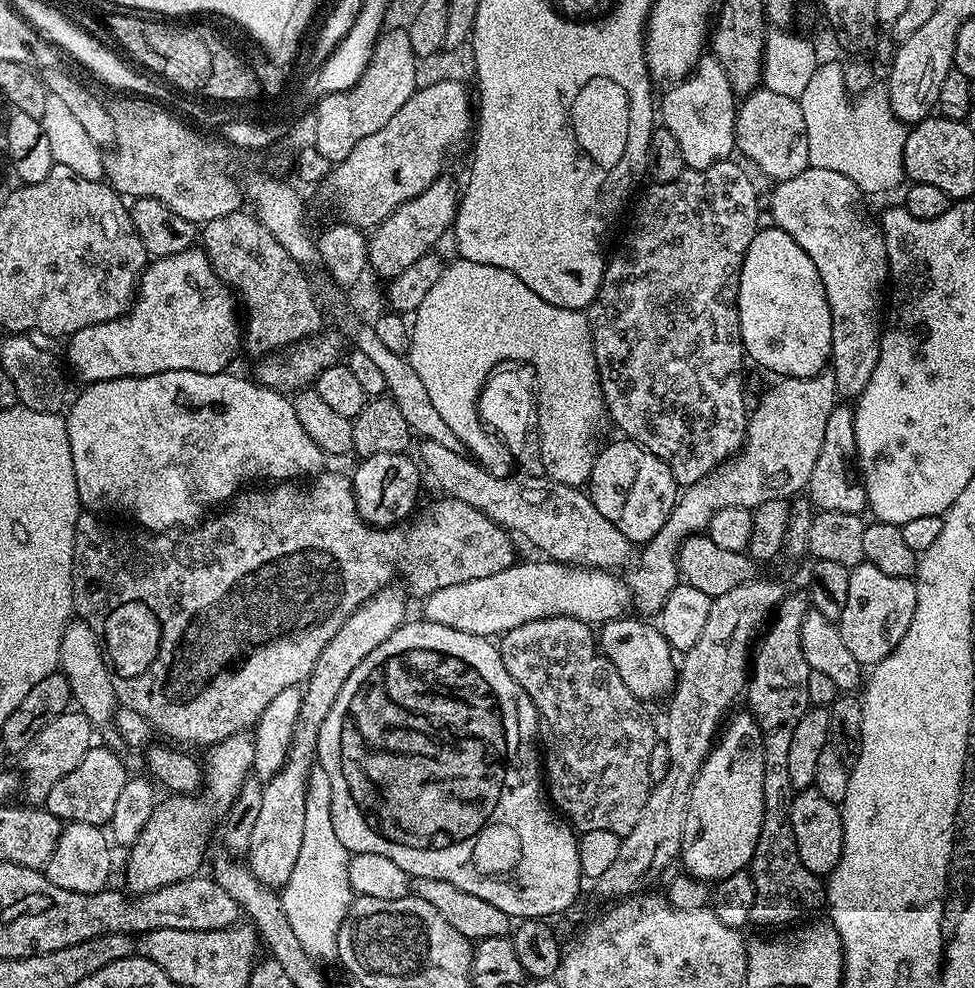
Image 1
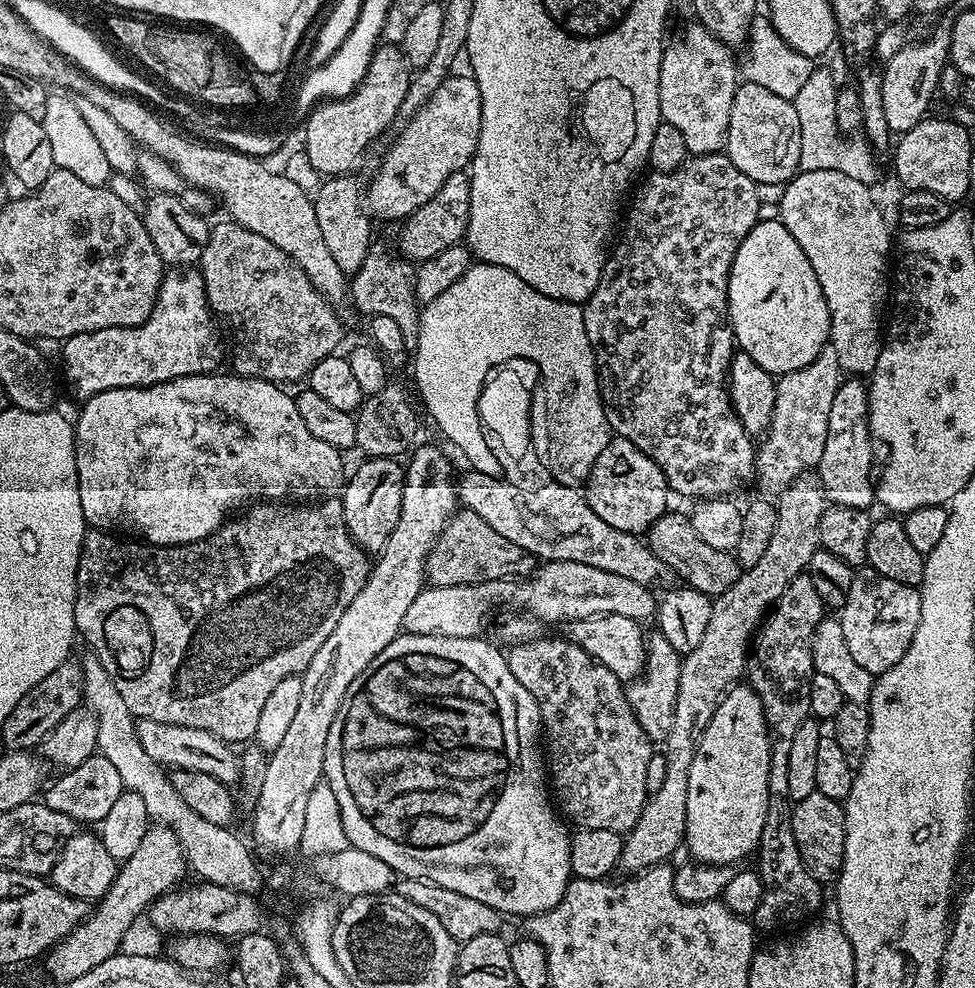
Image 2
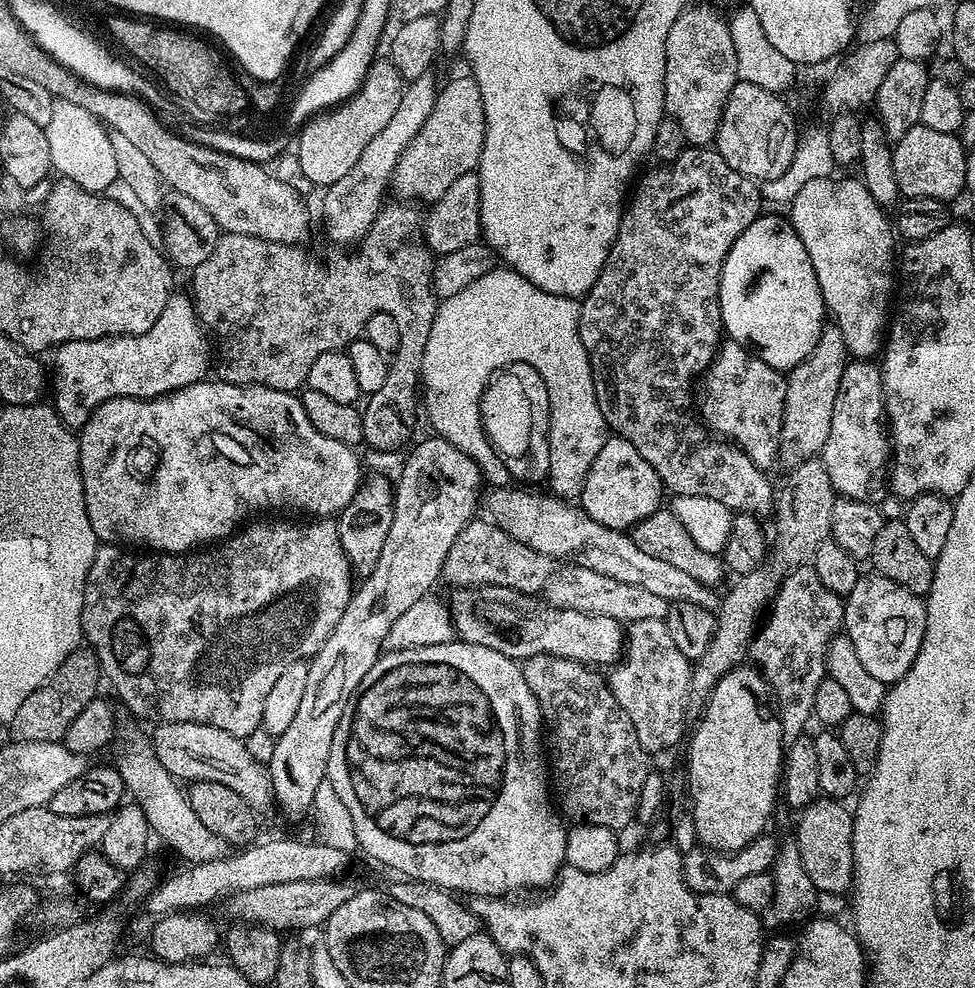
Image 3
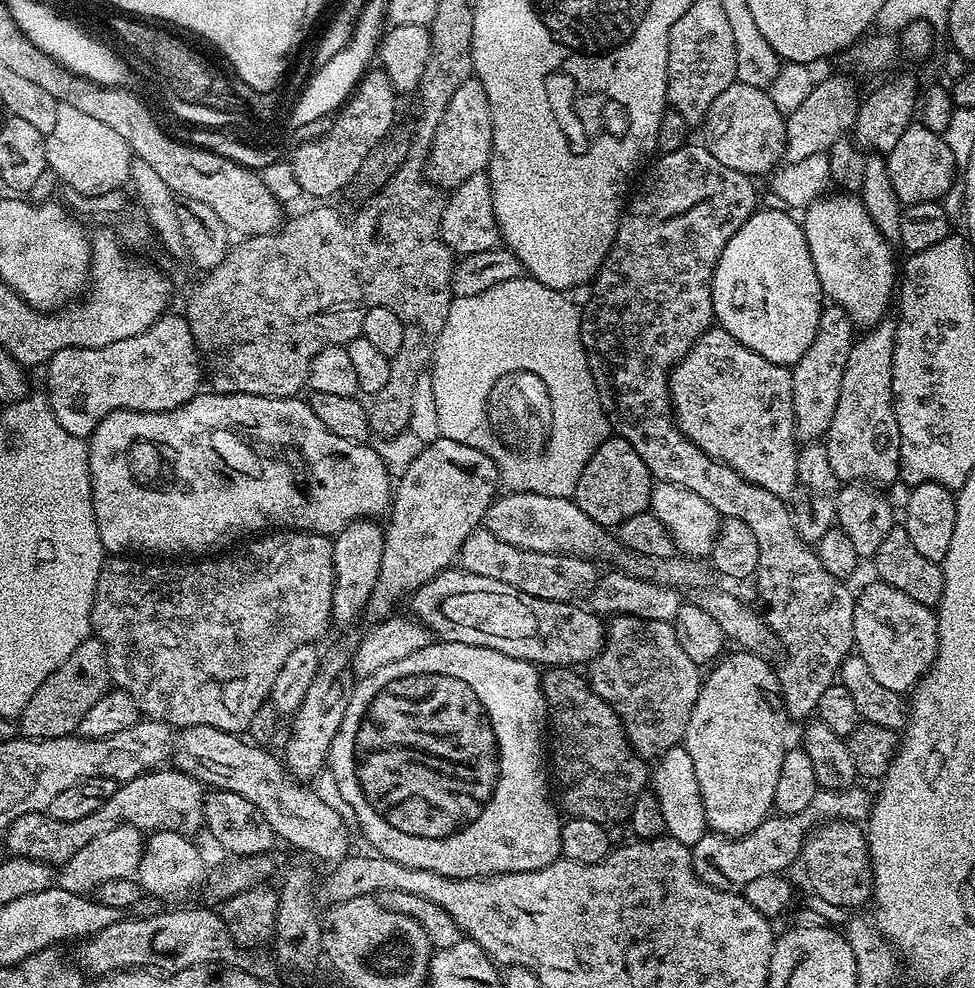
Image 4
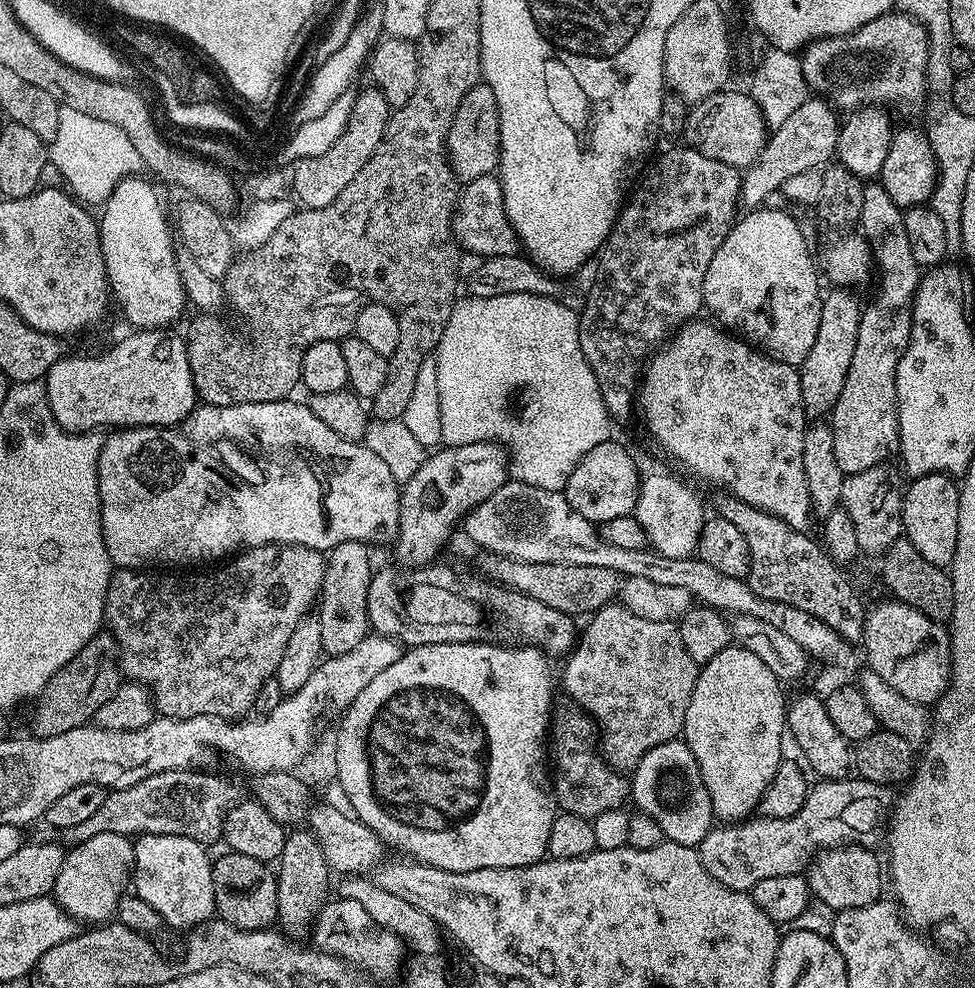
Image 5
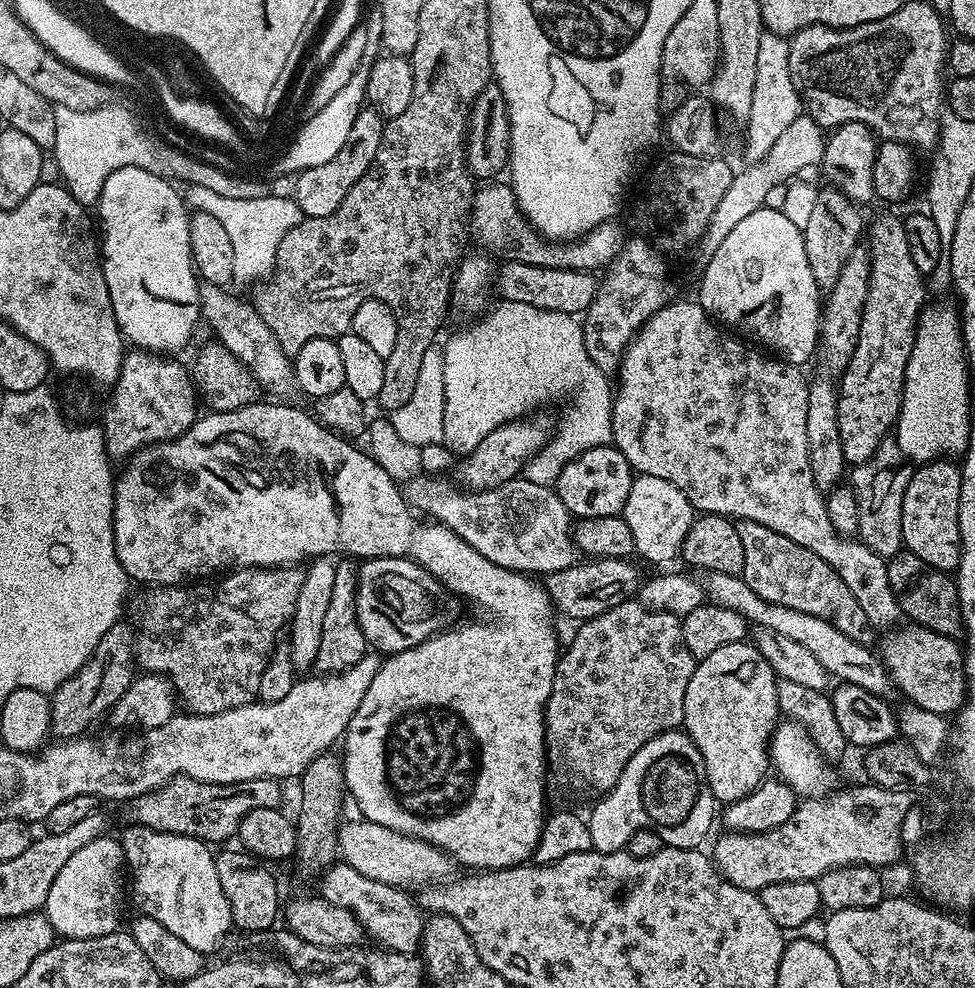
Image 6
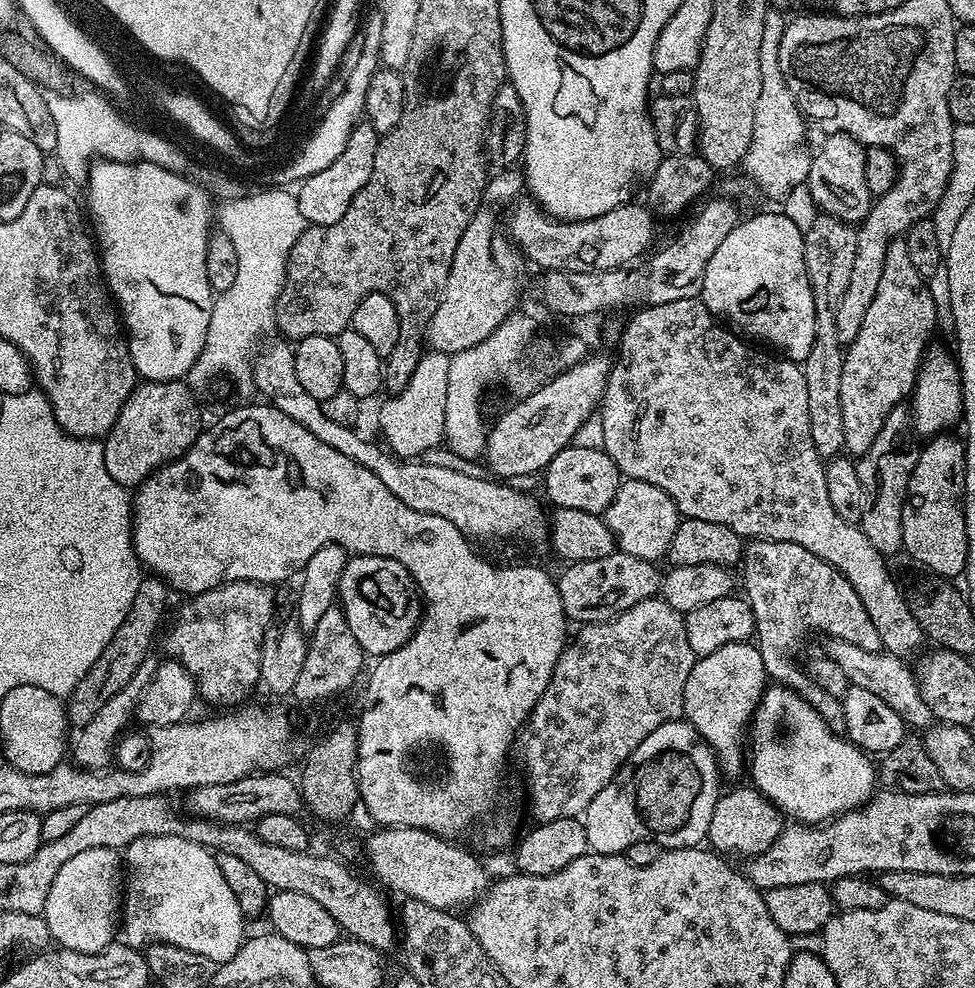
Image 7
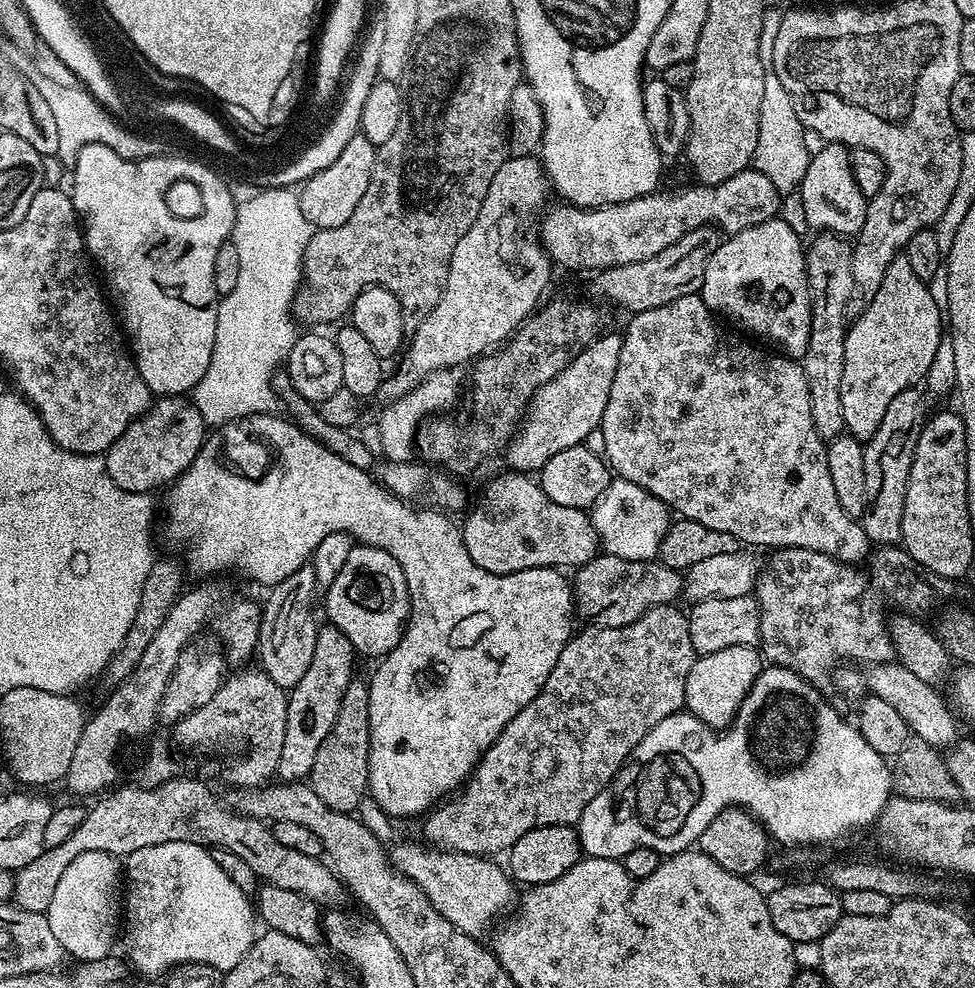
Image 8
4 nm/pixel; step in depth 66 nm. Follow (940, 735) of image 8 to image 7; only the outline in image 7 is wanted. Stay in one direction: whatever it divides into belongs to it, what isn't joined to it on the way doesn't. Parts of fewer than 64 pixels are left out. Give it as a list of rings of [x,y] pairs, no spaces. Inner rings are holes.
[[[828,638],[823,642],[825,643],[822,645],[823,651],[831,660],[838,662],[838,667],[846,674],[849,685],[862,686],[862,690],[870,690],[876,697],[882,698],[882,702],[886,702],[886,706],[890,706],[894,714],[904,719],[905,725],[912,727],[913,724],[914,727],[920,728],[919,730],[924,730],[933,723],[932,711],[922,698],[915,673],[909,665],[908,668],[904,665],[907,663],[901,657],[883,650],[878,652],[862,650],[862,646],[854,646],[854,642],[845,640]]]

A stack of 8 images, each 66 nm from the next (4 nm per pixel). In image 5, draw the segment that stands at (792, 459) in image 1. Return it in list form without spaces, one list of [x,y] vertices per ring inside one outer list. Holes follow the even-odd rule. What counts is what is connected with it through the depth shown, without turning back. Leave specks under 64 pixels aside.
[[[836,286],[833,292],[825,291],[820,302],[818,334],[810,354],[806,354],[803,364],[799,365],[802,382],[802,402],[809,417],[824,418],[831,413],[833,406],[846,386],[846,374],[850,374],[850,362],[854,359],[854,346],[858,346],[858,326],[862,311],[862,300],[855,296],[855,291],[844,286]]]

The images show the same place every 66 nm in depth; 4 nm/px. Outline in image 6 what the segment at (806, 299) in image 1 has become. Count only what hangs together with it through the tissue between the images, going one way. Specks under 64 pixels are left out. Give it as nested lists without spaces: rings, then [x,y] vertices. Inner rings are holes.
[[[762,207],[754,210],[754,214],[747,218],[742,218],[742,222],[738,222],[738,226],[734,226],[734,230],[726,234],[722,246],[714,250],[710,262],[703,265],[704,277],[700,280],[698,303],[709,316],[721,325],[735,330],[741,337],[749,341],[757,340],[752,341],[757,345],[765,344],[760,346],[779,359],[787,360],[789,364],[804,366],[804,363],[811,356],[813,359],[818,352],[822,289],[816,285],[814,274],[810,274],[810,262],[806,262],[806,246],[801,225],[797,221],[795,224],[787,214],[784,210]]]

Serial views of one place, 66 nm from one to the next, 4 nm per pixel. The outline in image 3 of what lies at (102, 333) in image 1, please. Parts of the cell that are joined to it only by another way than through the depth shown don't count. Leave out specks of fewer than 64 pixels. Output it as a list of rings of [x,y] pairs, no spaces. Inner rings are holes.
[[[173,294],[166,302],[166,310],[158,314],[158,322],[146,330],[146,334],[137,336],[107,336],[97,340],[79,340],[66,342],[55,349],[56,377],[51,377],[50,388],[56,391],[54,407],[60,421],[68,428],[79,430],[94,414],[102,402],[114,398],[138,398],[152,400],[155,396],[164,396],[167,392],[177,392],[186,386],[205,379],[210,372],[210,340],[206,329],[196,317],[196,308],[191,295]]]

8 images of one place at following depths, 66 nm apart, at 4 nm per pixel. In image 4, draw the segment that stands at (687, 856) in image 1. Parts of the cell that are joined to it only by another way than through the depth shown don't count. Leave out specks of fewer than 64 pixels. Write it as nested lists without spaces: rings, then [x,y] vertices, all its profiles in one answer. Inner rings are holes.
[[[732,650],[723,658],[711,665],[712,673],[703,677],[700,693],[694,702],[694,710],[690,710],[690,722],[686,722],[686,734],[682,746],[690,754],[690,762],[694,762],[694,778],[698,778],[698,790],[702,794],[702,806],[704,807],[704,823],[711,831],[720,832],[723,836],[745,836],[750,830],[757,828],[762,821],[768,819],[774,808],[774,790],[778,790],[778,774],[782,774],[782,758],[786,751],[784,744],[784,731],[788,728],[790,713],[786,707],[786,701],[780,687],[780,677],[777,669],[771,663],[758,658],[753,652]]]

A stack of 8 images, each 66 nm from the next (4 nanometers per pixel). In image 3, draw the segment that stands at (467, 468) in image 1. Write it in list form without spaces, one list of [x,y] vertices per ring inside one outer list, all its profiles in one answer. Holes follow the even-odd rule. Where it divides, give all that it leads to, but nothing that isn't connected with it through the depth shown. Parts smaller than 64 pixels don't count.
[[[493,487],[492,493],[483,497],[482,508],[489,512],[487,515],[491,523],[497,524],[518,542],[553,558],[580,556],[579,563],[583,567],[598,570],[598,574],[606,574],[610,578],[618,578],[618,582],[626,582],[630,586],[643,586],[645,590],[658,594],[658,598],[673,604],[694,602],[696,606],[711,612],[719,609],[722,596],[716,588],[707,588],[683,570],[661,562],[658,558],[650,558],[650,554],[634,546],[627,531],[607,528],[594,522],[594,518],[584,513],[583,508],[555,494],[539,496],[536,492],[523,492],[520,488],[512,487]]]

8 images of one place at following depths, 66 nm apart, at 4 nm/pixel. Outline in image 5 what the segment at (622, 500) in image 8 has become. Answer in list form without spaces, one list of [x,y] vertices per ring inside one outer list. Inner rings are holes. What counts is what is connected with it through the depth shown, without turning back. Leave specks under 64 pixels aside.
[[[652,472],[640,481],[640,493],[635,510],[636,521],[642,526],[644,539],[651,551],[666,558],[686,558],[695,553],[706,513],[700,500],[676,476]]]

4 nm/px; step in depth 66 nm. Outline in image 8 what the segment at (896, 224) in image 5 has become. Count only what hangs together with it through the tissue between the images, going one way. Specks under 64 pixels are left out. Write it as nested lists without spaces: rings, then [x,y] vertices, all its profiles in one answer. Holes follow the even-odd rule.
[[[902,254],[896,256],[890,266],[886,266],[886,278],[882,278],[878,294],[874,294],[864,311],[853,320],[856,321],[847,325],[844,334],[846,366],[842,366],[842,418],[847,435],[867,442],[874,430],[882,426],[882,418],[891,400],[897,394],[902,394],[902,390],[923,381],[924,375],[930,370],[930,362],[934,362],[934,354],[938,354],[940,340],[946,335],[946,320],[938,310],[938,302],[934,302],[934,294],[930,294],[926,281],[914,274],[910,262],[906,262]]]

